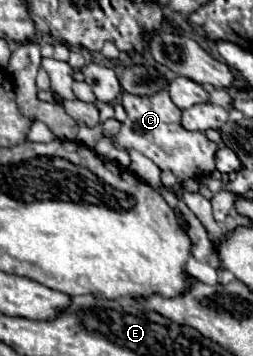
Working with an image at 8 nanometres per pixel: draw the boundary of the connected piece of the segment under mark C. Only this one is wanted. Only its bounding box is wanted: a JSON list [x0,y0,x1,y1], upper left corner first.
[115,89,217,181]

